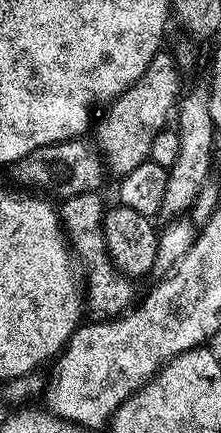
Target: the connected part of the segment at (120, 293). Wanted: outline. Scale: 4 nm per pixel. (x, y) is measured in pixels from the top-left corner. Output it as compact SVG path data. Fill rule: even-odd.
M97 192L66 196L60 201L59 215L72 251L76 253L83 265L83 280L87 285L88 311L94 312L97 315L94 317L97 318L116 318L134 307L134 281L113 264L108 254L107 238L104 237L107 204L104 204L99 197ZM83 263L85 263L85 268Z

